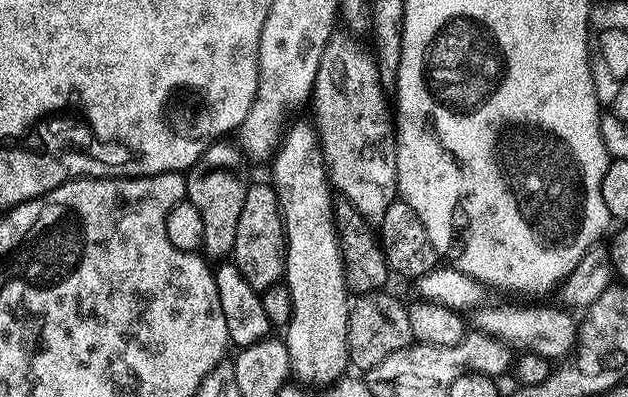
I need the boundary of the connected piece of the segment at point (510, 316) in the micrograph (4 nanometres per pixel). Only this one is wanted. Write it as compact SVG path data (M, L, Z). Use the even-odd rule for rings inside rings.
M503 305L499 313L479 313L475 317L474 328L478 332L487 334L488 337L495 337L504 345L515 351L523 353L535 353L537 356L548 359L563 357L572 352L577 344L577 321L571 318L572 314L566 308L555 305Z

